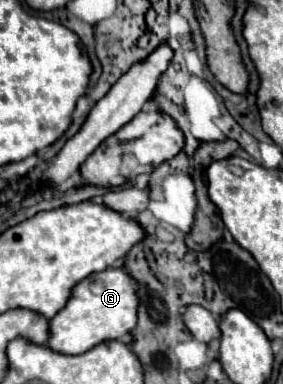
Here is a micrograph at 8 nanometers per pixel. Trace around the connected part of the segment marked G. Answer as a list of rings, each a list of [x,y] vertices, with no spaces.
[[[105,269],[89,275],[71,293],[67,305],[51,319],[49,347],[65,355],[79,355],[109,339],[121,339],[137,325],[139,311],[139,283],[123,269]]]

